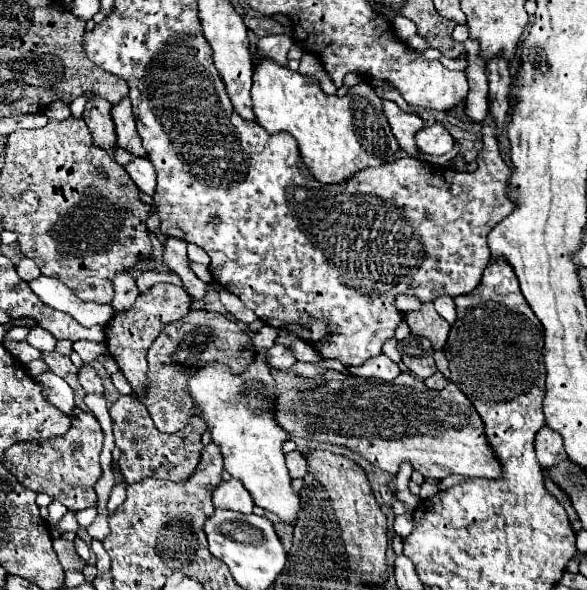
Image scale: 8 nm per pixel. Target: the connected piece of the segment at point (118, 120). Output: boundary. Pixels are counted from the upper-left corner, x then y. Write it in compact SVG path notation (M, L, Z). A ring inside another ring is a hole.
M125 97L125 101L119 101L117 105L113 105L111 117L113 117L113 123L115 123L117 145L123 147L123 149L127 149L133 155L145 155L145 149L141 145L141 137L137 133L135 117L131 113L131 101L129 101L129 97Z

